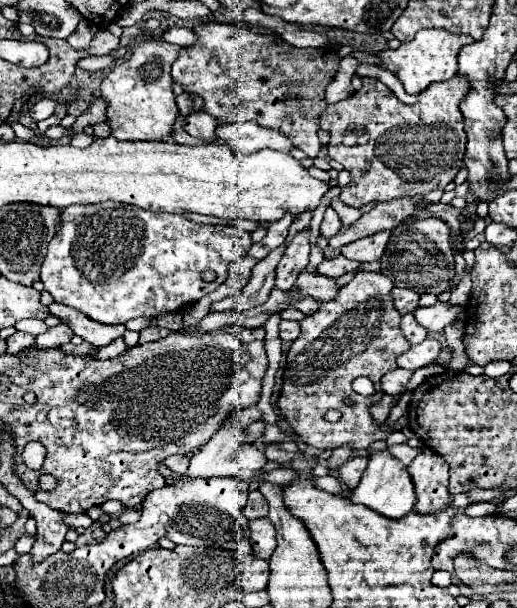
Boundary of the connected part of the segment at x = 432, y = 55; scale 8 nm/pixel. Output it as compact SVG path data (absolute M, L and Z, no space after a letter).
M419 30L417 36L401 44L397 50L383 50L377 54L381 60L381 68L391 70L403 84L407 94L417 94L427 88L431 82L449 80L457 74L457 54L465 44L471 44L473 38L467 34L451 34L447 30Z

